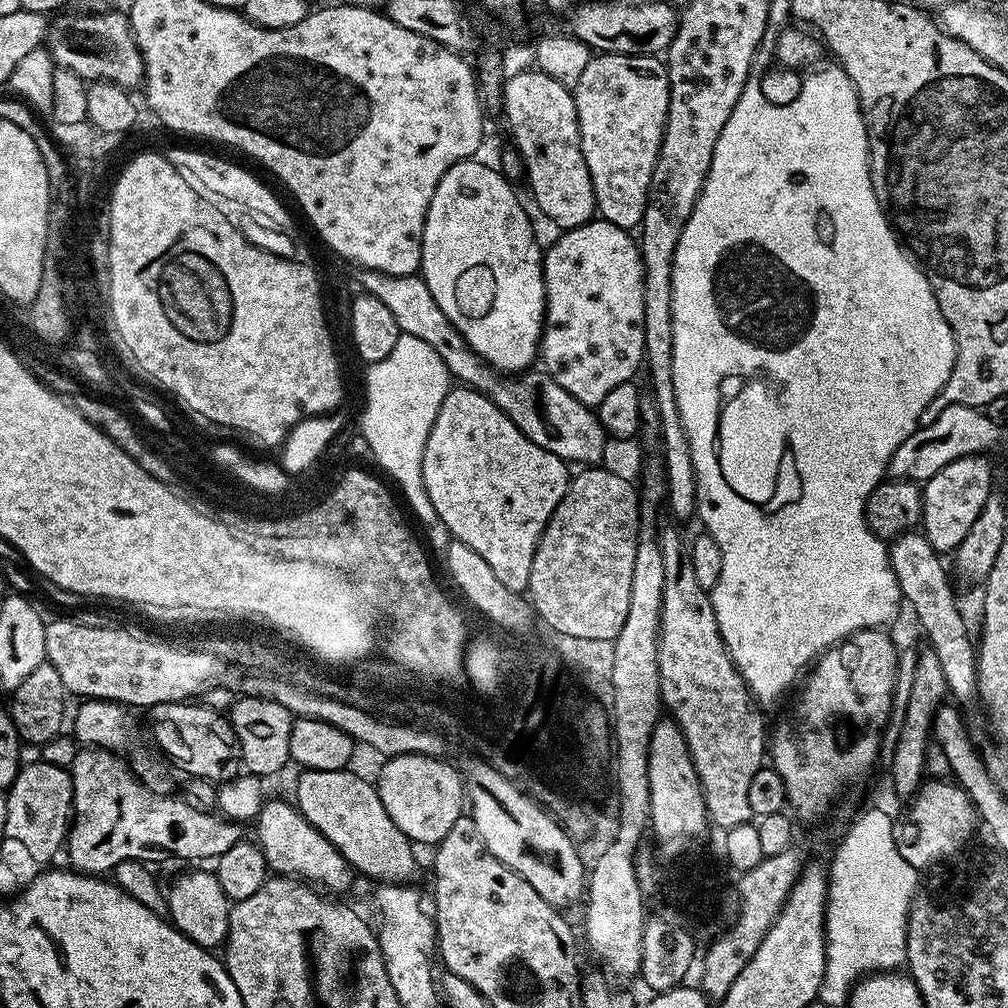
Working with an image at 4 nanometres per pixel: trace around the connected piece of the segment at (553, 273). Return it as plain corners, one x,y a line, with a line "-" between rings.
593,218
588,221
588,223
578,226
577,228
569,228
567,230
561,231
559,233
560,237
553,242
552,245
547,245
546,251
544,252
544,333
540,336
540,346
538,349
539,359
542,361
544,359
544,364
542,364
543,371
547,372
549,375
556,380
558,386
562,386
566,393
573,395
574,398
580,403
587,404
589,406
595,406
602,402
602,398
606,398
606,394
610,394
610,390
614,390
614,386
622,386
623,384
629,383
633,379
632,375
636,371
641,371
644,361
644,307
642,306
642,286
644,285
644,267
640,261
640,249
638,247
637,241
634,239
633,233
626,228
619,228
614,226
609,220
601,220
599,218

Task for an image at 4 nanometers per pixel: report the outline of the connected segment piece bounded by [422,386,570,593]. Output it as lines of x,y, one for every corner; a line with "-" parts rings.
467,386
453,387
446,394
446,398
434,418
434,426
426,438
426,446
422,454
422,482
426,486
426,494
430,494
430,502
436,511
437,521
441,525
444,523
453,532
451,535
455,539
462,541
466,546
470,546
470,550
475,550
489,564
490,570
494,570
494,575
502,581
502,586
510,586
510,590
519,593
523,593
530,582
530,566
534,566
534,554
540,541
540,535
544,533
544,527
548,525
549,518
554,514
558,502
562,502
562,498
568,489
568,481
570,479
570,471
568,472
568,470
570,468
565,463
565,460
555,454
550,454
549,450
536,446
510,420
506,413
494,404
489,396
484,396
482,393

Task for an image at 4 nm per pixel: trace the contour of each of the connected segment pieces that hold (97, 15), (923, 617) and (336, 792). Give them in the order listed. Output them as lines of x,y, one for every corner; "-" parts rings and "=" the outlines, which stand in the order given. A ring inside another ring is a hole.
80,12
77,16
60,14
49,23
46,37
46,49
56,68
65,68
80,76
85,82
103,82
117,84
125,90
139,89
144,83
144,63
142,54
136,45
132,33
132,25
128,23
127,15
120,12
=
913,530
901,532
895,540
888,544
890,566
894,570
894,578
898,578
901,597
912,607
916,620
922,631
928,635
927,647
938,654
938,662
942,665
942,674
946,674
948,696
957,705
976,704
976,653
977,645
974,636
968,633
968,624
952,597
953,583
950,581
950,572
942,561
941,553
930,546
923,531
-
949,578
949,582
948,582
=
348,768
301,771
296,780
295,807
344,855
344,861
359,875
361,872
375,882
411,881
416,872
417,849
413,841
402,834
402,830
394,826
394,818
386,814
375,783
352,771

